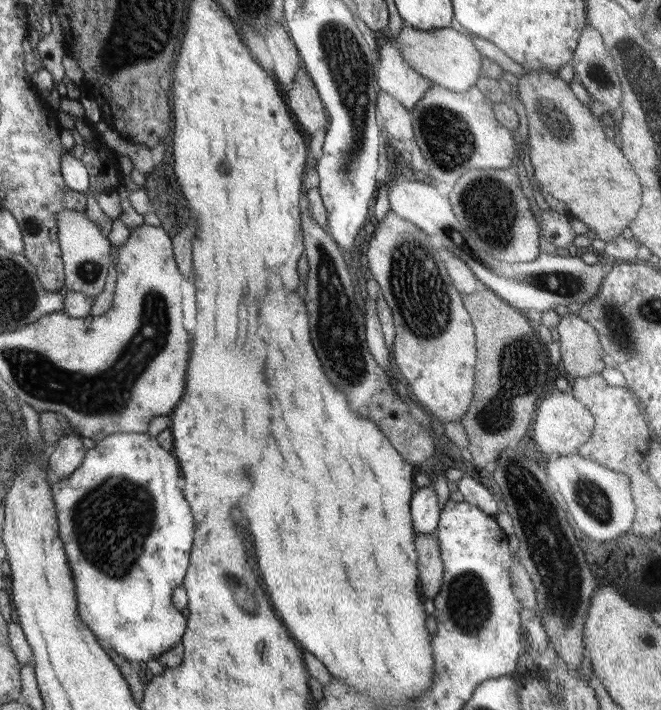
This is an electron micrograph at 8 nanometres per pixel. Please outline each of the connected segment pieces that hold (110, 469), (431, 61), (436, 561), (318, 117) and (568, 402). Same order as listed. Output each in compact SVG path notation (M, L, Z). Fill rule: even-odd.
M116 432L106 436L104 440L96 442L96 446L92 449L88 449L80 468L77 468L76 472L51 486L59 520L58 536L60 536L60 540L64 543L77 588L79 615L98 640L108 641L114 652L117 652L129 661L148 662L153 658L156 659L181 642L187 629L187 620L181 611L173 605L172 597L174 589L183 584L189 567L191 548L194 541L195 522L191 506L184 500L184 496L182 496L180 488L178 488L178 480L181 477L181 468L178 468L178 466L179 462L175 455L162 448L158 444L157 437L151 437L148 433Z
M409 24L402 25L396 45L400 49L402 60L417 73L429 78L432 83L439 84L456 92L466 92L483 76L483 61L480 52L470 40L467 33L460 33L451 26L436 30L416 30Z
M416 534L415 545L419 556L418 570L422 591L426 599L433 599L439 593L444 570L439 541L435 534Z
M299 65L292 87L285 90L286 103L302 133L309 139L326 126L325 106L310 75Z
M570 392L554 394L544 398L536 412L536 423L534 424L534 439L531 441L535 451L543 456L558 454L566 456L577 452L579 446L584 444L592 434L595 427L595 420L592 414L571 396Z

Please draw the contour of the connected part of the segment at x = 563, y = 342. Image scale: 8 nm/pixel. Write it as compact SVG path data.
M569 312L568 315L560 318L557 329L560 334L558 342L560 342L562 364L564 364L566 372L572 376L571 380L602 371L605 367L602 343L600 343L596 330L587 321Z

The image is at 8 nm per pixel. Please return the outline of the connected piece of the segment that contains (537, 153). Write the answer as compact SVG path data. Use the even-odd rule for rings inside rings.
M544 70L528 71L526 75L521 75L519 77L518 87L520 99L523 101L523 104L526 105L529 118L529 142L531 144L530 160L534 169L534 178L539 182L539 185L543 188L544 192L547 192L550 196L554 196L558 202L564 202L564 204L566 204L566 208L568 208L571 218L578 218L578 220L584 222L590 230L595 232L597 238L600 238L600 240L604 240L604 242L607 243L613 238L620 236L622 230L630 224L631 220L636 218L638 209L642 204L642 187L640 179L631 167L629 160L624 156L622 149L618 148L614 143L614 140L604 133L604 128L600 124L599 118L595 118L590 110L574 96L574 93L570 90L569 83L564 82L564 80L556 74Z

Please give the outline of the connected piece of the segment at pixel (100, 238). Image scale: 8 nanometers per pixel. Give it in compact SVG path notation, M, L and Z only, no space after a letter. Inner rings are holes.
M58 211L57 227L67 290L96 298L98 293L102 293L108 278L112 247L109 238L101 233L100 228L86 216L85 211Z

